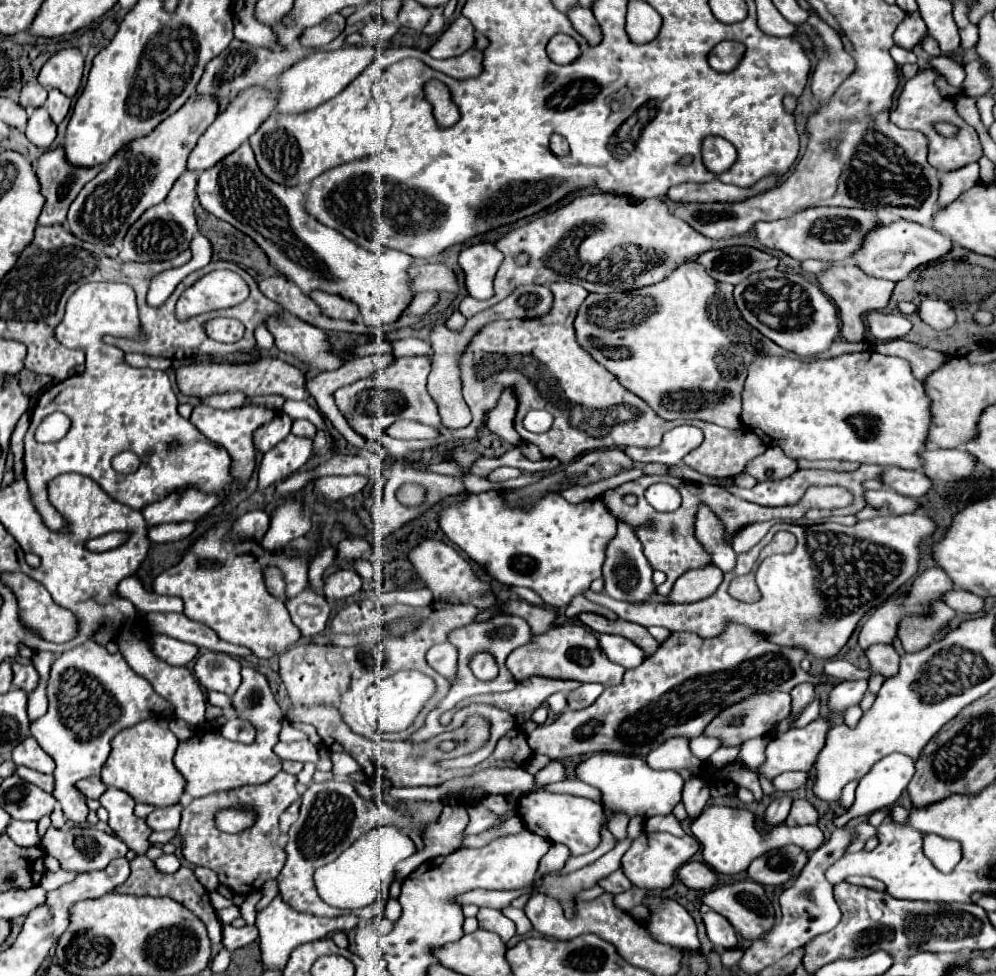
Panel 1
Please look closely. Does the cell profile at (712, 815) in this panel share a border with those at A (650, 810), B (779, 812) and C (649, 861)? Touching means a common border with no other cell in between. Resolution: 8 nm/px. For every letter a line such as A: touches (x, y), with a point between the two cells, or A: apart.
A: apart
B: touches (770, 825)
C: touches (698, 841)

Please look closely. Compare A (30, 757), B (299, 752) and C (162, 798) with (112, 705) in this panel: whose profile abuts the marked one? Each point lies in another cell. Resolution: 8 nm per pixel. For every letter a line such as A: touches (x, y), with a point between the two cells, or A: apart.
A: touches (44, 750)
B: apart
C: touches (114, 736)

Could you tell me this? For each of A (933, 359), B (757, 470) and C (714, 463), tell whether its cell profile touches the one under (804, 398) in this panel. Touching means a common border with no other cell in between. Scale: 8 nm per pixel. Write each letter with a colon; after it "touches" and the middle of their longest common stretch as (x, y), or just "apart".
A: touches (901, 358)
B: touches (783, 451)
C: touches (756, 435)

